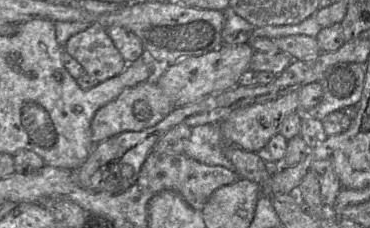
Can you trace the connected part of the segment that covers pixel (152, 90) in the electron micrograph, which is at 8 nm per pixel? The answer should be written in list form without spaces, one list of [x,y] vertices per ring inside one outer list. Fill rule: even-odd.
[[[152,80],[124,89],[114,100],[99,108],[91,121],[91,139],[98,144],[126,131],[141,131],[163,120],[176,107]]]

